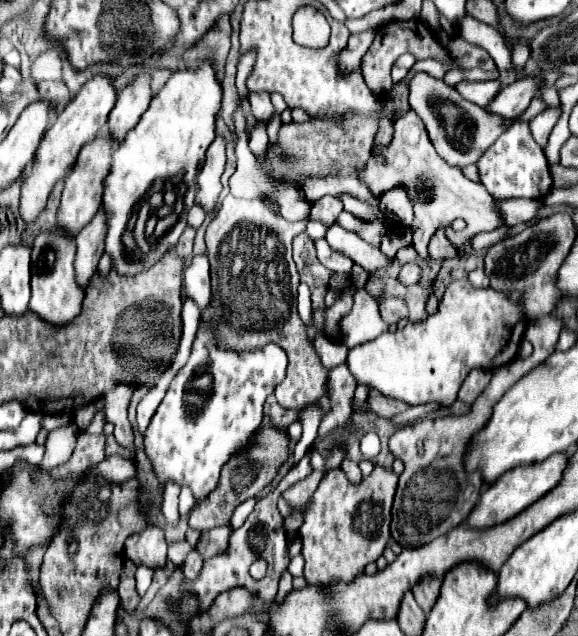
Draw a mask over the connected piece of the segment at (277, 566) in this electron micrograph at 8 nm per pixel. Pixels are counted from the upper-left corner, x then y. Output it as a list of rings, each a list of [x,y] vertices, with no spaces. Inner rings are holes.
[[[314,444],[306,450],[304,458],[296,466],[292,466],[292,470],[280,480],[280,484],[266,498],[260,498],[256,502],[254,512],[248,516],[248,520],[244,522],[244,526],[240,526],[238,530],[232,532],[230,546],[226,550],[226,558],[210,558],[210,560],[206,560],[204,562],[204,568],[202,568],[202,574],[196,578],[196,582],[190,582],[188,580],[188,588],[198,594],[200,608],[202,610],[206,610],[220,592],[230,590],[234,586],[248,586],[250,590],[258,592],[264,600],[272,600],[276,596],[276,592],[278,592],[278,580],[280,580],[282,572],[290,564],[290,558],[288,558],[288,534],[284,530],[284,518],[280,518],[280,512],[278,512],[276,502],[278,502],[278,498],[282,496],[282,492],[286,488],[290,488],[292,484],[304,480],[312,472],[312,466],[310,466],[310,454],[312,454],[312,450],[314,450]],[[260,556],[268,560],[268,574],[262,580],[254,580],[250,576],[248,568]]]

